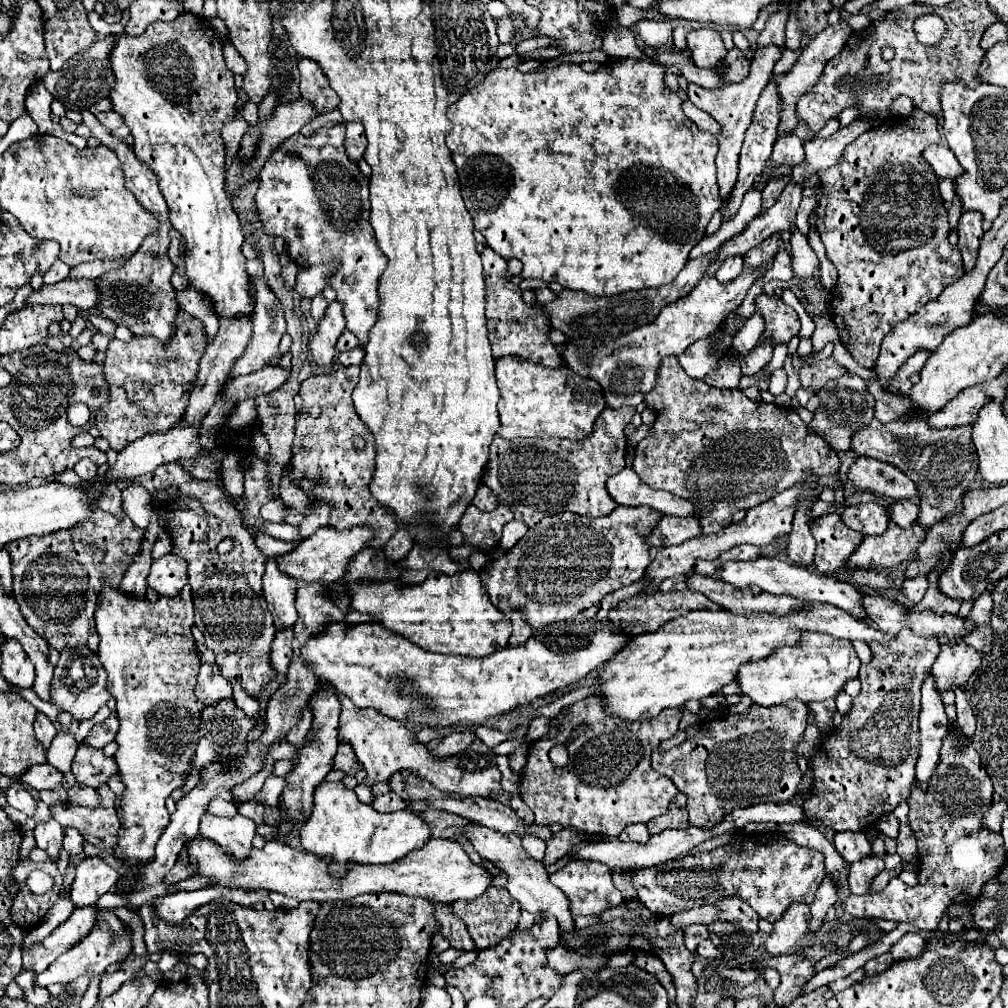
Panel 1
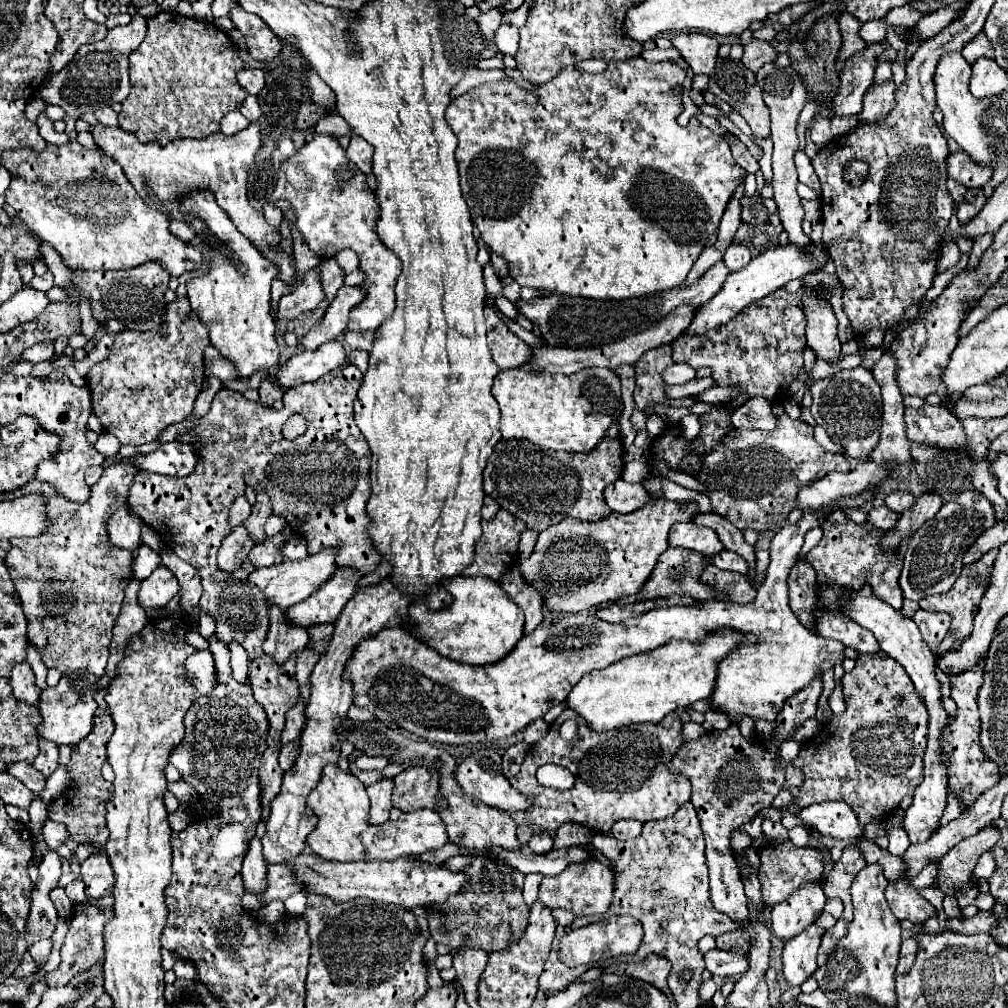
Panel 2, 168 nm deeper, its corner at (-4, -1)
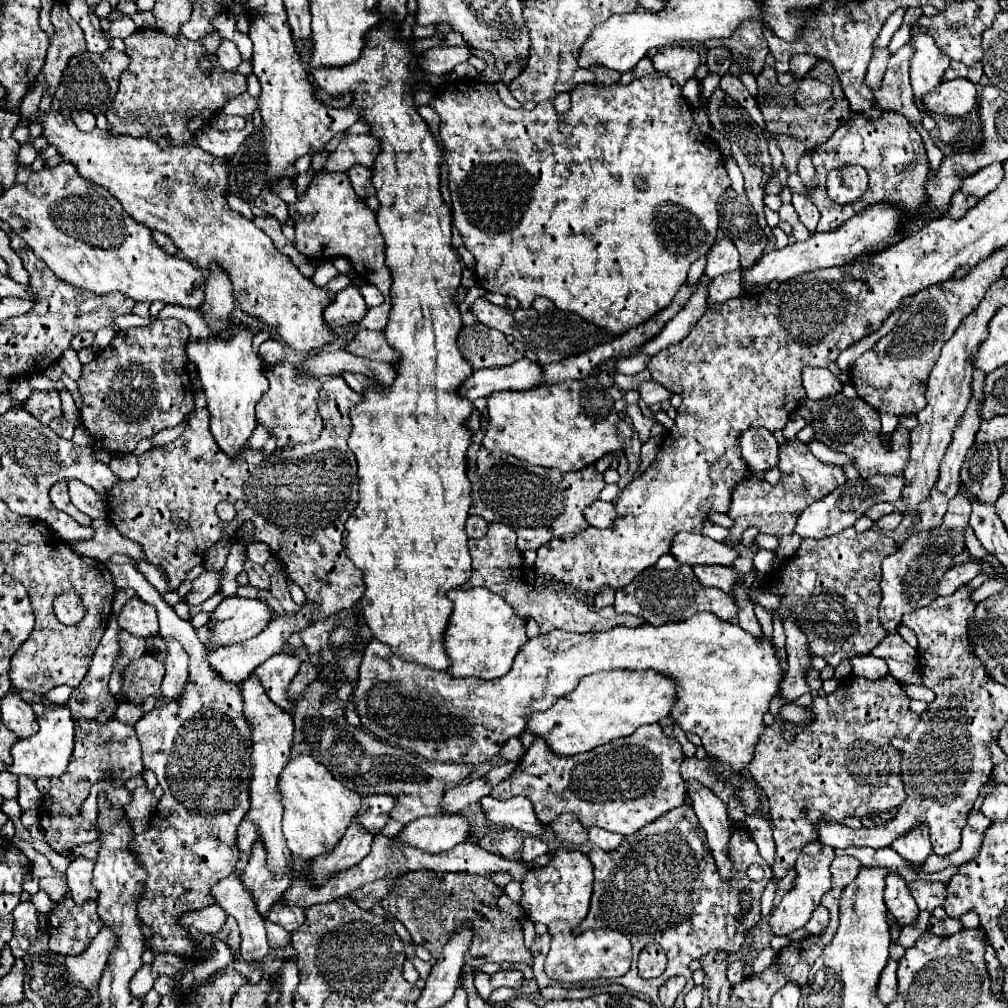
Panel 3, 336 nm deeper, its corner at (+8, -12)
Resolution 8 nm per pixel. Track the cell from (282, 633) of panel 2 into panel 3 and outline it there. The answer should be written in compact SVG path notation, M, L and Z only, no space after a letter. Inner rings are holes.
M281 652L277 656L271 656L265 664L261 664L259 668L253 670L253 676L257 676L261 680L267 696L287 712L291 712L293 700L289 696L285 696L285 692L287 692L289 682L295 678L295 674L299 670L299 664L301 664L299 658L295 658L293 654Z

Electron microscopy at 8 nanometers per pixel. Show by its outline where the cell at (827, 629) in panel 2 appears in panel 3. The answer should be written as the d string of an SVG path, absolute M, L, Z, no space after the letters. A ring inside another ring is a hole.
M871 654L853 656L849 662L851 662L851 666L853 666L853 674L855 674L855 676L865 676L865 678L875 680L877 676L885 676L885 674L889 672L889 670L887 670L887 662L885 662L883 658L871 656Z

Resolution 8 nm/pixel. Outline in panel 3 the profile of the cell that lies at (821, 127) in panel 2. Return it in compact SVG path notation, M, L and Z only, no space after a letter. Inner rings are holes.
M805 152L805 154L801 156L797 172L799 172L799 176L801 176L801 180L803 180L803 184L805 184L807 188L813 186L813 172L815 172L815 168L813 168L813 164L811 164L811 152Z

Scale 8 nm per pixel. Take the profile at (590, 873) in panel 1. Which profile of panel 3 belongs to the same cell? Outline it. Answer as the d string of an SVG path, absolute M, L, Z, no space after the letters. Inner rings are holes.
M559 848L553 852L553 860L547 866L529 872L529 876L523 880L521 908L527 912L529 920L543 922L549 928L549 934L555 938L559 934L569 934L585 920L589 914L591 892L593 866L589 864L587 854L575 848Z

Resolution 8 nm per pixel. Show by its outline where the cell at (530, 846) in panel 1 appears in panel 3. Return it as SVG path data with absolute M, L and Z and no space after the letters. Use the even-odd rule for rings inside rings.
M527 836L523 842L523 854L521 854L523 862L533 862L541 854L547 854L547 844L535 836Z

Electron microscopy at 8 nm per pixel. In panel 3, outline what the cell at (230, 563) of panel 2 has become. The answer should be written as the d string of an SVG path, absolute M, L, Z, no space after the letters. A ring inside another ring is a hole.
M205 568L195 580L193 580L193 586L191 586L191 592L187 596L187 604L189 606L195 606L195 604L201 604L203 600L211 598L215 592L219 592L221 588L221 578L223 578L223 570L209 570Z

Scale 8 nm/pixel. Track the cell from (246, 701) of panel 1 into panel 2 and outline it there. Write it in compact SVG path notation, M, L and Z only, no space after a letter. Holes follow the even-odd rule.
M235 641L229 645L229 649L231 649L233 677L235 677L239 683L247 683L247 685L249 685L249 681L247 681L247 675L249 675L249 655L247 655L247 651L245 651L241 645L237 645Z

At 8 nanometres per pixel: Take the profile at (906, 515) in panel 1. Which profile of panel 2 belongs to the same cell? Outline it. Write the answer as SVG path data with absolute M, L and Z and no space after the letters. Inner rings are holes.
M893 491L885 497L885 505L891 509L891 511L897 511L897 513L903 513L907 511L911 505L915 503L915 497L907 491Z

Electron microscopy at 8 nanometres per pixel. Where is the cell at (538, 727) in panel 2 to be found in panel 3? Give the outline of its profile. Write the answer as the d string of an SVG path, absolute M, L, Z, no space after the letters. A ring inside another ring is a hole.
M509 738L507 744L501 748L501 758L503 758L503 760L513 760L513 762L517 762L521 756L523 756L521 738Z

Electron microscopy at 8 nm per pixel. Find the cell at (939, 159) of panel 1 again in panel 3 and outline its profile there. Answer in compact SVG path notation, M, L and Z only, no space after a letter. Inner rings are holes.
M993 162L981 170L977 170L975 174L963 174L961 180L961 192L965 196L975 196L975 198L983 198L985 194L993 192L997 188L997 184L1003 178L1003 164L1001 162Z

